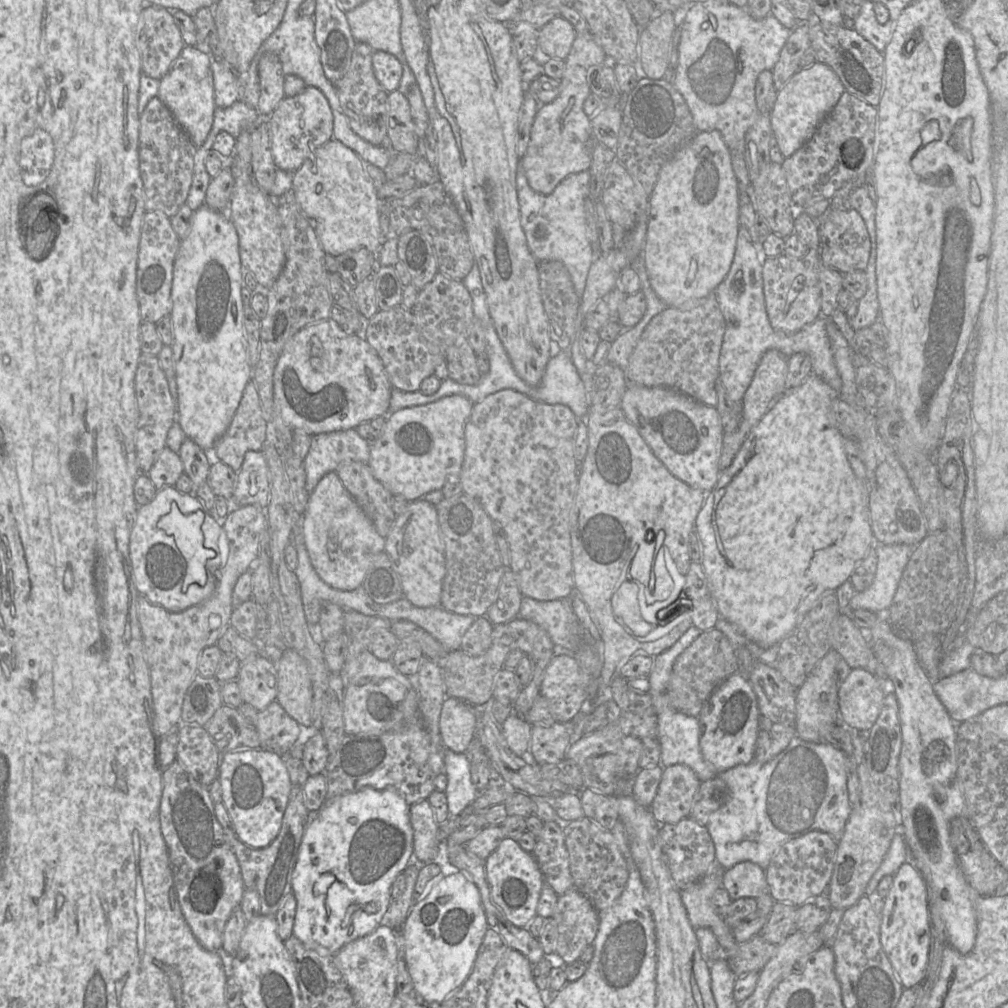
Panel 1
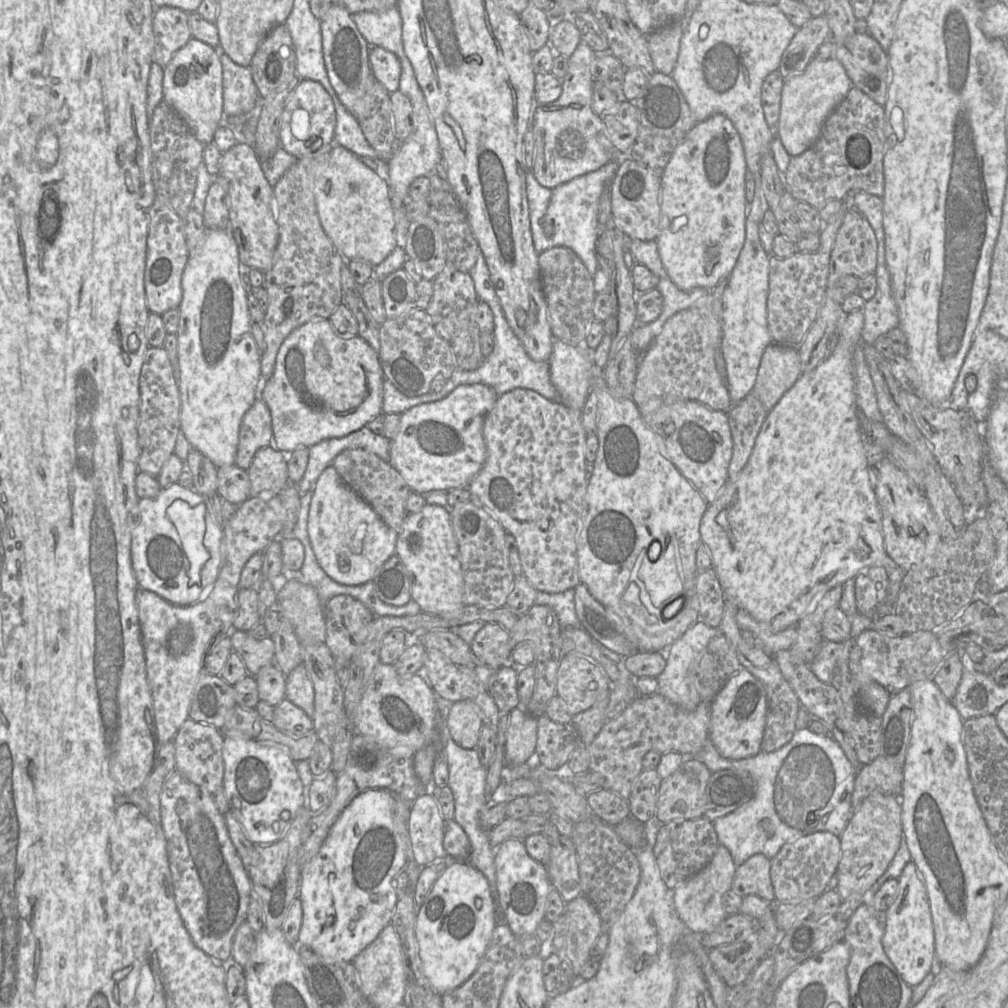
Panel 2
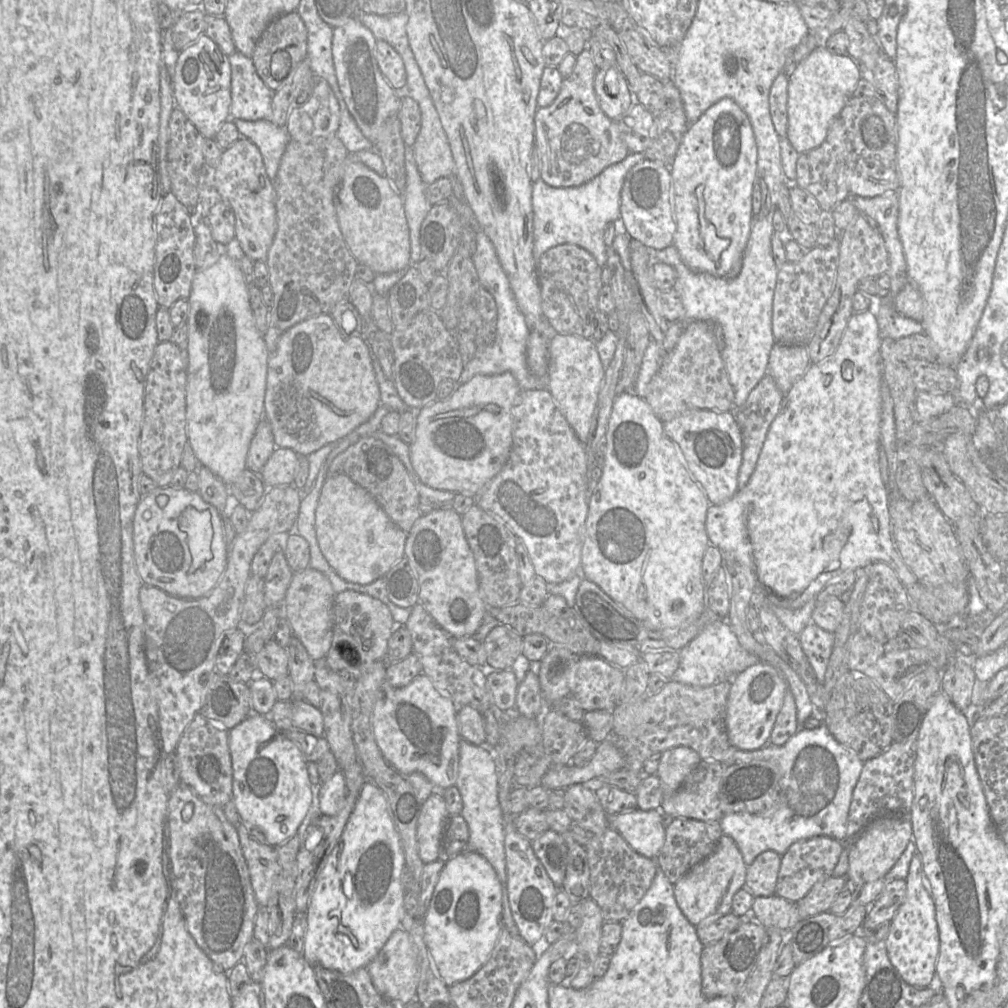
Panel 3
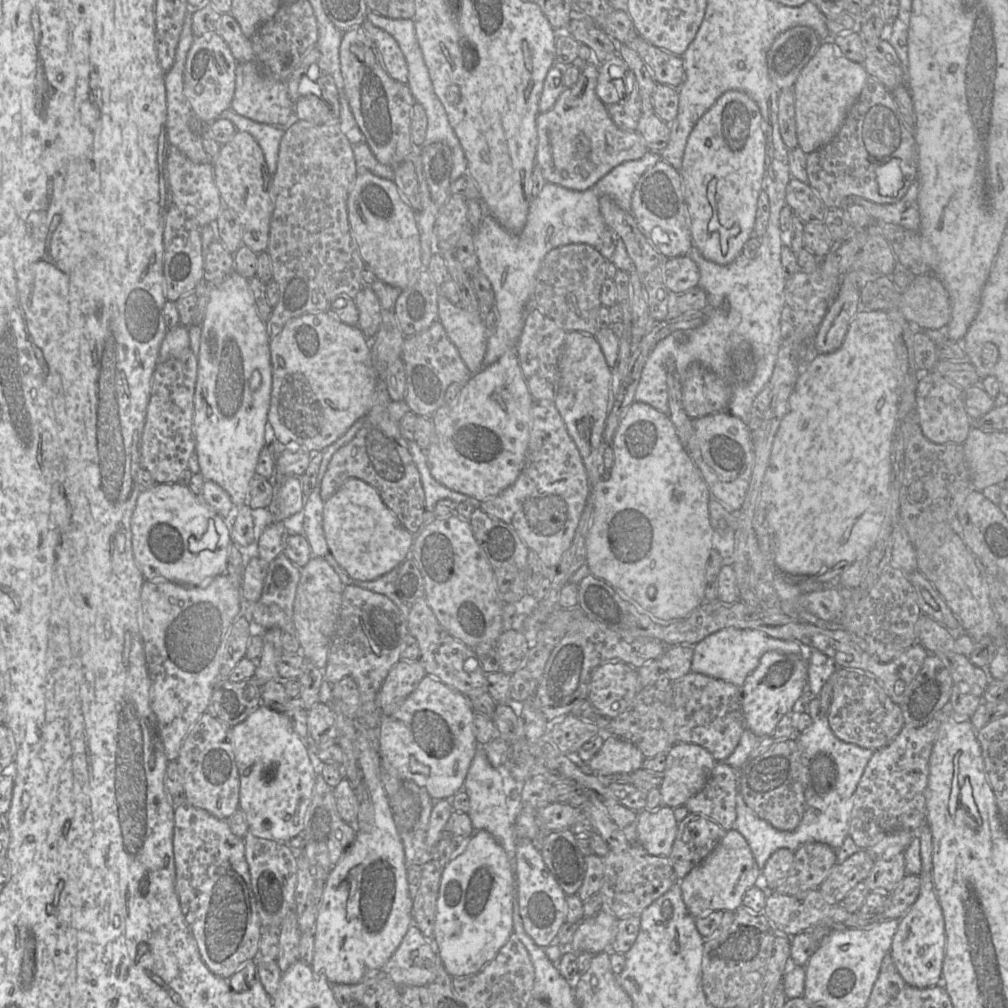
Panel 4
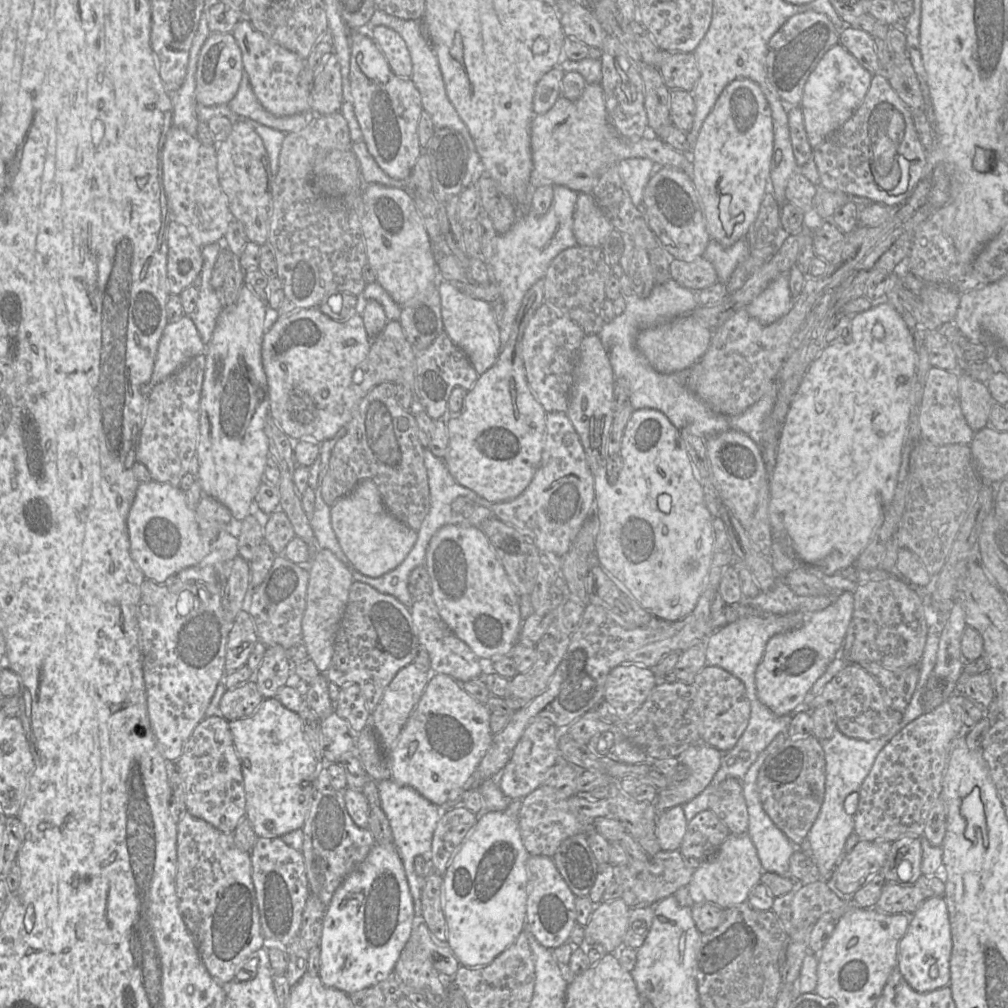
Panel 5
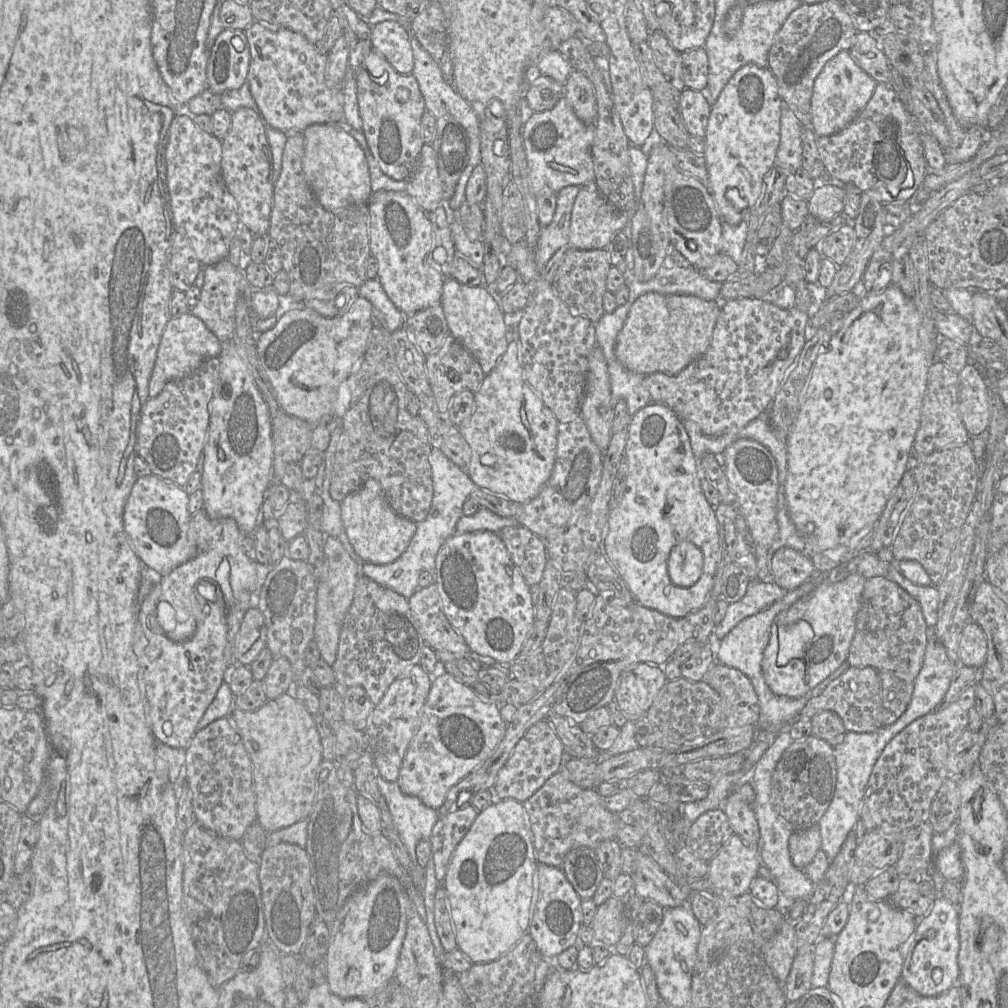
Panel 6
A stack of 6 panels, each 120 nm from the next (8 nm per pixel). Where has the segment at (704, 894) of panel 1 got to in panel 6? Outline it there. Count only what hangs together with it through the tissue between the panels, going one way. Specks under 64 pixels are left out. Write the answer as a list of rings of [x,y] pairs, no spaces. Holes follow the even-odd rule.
[[[733,834],[708,862],[707,879],[715,888],[740,895],[749,891],[760,863],[757,846],[748,845]]]

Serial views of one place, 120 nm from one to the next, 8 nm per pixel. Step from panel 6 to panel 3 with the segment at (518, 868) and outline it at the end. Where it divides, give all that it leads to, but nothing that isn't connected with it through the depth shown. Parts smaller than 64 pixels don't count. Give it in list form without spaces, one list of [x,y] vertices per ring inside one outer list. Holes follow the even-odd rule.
[[[466,851],[444,865],[424,917],[424,940],[439,975],[450,987],[472,977],[489,959],[502,929],[502,885],[491,864],[480,854]]]

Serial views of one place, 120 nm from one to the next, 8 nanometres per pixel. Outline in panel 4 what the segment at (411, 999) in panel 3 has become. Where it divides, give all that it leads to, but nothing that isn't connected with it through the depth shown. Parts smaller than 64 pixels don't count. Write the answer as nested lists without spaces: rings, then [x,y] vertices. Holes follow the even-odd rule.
[[[411,924],[402,942],[381,970],[403,988],[427,986],[440,966],[443,963],[438,955],[436,941],[428,940],[415,924]]]

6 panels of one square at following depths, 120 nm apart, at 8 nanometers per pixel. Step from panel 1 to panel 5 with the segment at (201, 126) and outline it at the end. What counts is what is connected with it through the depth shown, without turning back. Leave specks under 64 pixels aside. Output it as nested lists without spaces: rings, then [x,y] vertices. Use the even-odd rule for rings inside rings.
[[[212,32],[202,46],[196,71],[195,98],[204,106],[227,105],[244,74],[242,52],[232,33]]]

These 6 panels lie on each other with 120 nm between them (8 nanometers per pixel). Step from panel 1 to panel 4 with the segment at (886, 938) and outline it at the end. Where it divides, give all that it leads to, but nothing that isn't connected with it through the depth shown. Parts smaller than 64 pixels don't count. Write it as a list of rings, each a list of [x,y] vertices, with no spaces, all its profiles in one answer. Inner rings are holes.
[[[922,826],[918,836],[921,858],[921,872],[918,875],[920,892],[914,904],[899,919],[898,928],[892,938],[890,954],[898,973],[907,984],[915,988],[927,988],[942,984],[946,936],[944,916],[933,880],[933,838],[929,826]]]

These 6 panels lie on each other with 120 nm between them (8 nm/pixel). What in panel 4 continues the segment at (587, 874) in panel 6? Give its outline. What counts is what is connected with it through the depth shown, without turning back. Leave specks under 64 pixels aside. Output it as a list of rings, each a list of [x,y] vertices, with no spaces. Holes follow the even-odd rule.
[[[570,830],[553,831],[539,845],[542,858],[568,896],[577,894],[585,872],[585,856],[577,845],[577,836]]]

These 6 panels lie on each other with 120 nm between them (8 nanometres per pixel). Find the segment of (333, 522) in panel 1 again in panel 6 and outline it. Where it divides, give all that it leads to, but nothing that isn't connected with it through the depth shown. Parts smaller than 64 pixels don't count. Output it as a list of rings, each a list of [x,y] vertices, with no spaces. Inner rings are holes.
[[[374,479],[367,480],[359,489],[346,496],[340,502],[341,519],[347,537],[356,554],[365,562],[373,564],[389,564],[395,561],[407,549],[416,532],[414,521],[398,515],[388,504],[385,493]]]

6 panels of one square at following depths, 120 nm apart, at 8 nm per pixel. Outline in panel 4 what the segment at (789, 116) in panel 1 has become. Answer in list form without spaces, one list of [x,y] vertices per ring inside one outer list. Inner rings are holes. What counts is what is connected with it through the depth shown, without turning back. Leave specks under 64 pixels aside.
[[[832,38],[821,42],[792,87],[798,147],[803,152],[811,153],[833,139],[857,101],[867,78],[868,73],[863,64],[851,61],[839,53]]]

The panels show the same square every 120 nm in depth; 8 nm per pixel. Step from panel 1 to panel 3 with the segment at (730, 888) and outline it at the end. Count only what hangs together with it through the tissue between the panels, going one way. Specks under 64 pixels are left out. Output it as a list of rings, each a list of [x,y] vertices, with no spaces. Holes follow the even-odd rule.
[[[773,850],[760,853],[746,868],[744,887],[754,897],[775,894],[781,855]]]

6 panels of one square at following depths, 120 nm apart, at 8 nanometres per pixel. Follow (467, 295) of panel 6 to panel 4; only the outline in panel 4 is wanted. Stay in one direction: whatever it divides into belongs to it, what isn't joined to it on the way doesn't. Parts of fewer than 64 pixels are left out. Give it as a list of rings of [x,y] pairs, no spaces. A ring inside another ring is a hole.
[[[438,294],[438,320],[472,374],[482,368],[487,333],[479,313],[471,313]]]

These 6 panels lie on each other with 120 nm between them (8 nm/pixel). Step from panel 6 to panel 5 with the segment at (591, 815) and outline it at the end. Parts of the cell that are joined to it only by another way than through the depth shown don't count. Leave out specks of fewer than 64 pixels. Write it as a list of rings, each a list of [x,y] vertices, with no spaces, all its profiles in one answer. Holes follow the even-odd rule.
[[[540,786],[521,800],[518,812],[518,824],[521,839],[530,855],[541,855],[552,857],[560,844],[567,838],[576,834],[587,834],[592,829],[592,823],[582,823],[569,809],[567,799],[557,797],[553,791],[546,786]]]

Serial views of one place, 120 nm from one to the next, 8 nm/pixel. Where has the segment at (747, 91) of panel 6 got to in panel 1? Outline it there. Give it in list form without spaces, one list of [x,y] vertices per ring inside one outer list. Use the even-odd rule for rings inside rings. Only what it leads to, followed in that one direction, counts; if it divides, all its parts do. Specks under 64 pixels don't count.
[[[717,130],[696,132],[661,168],[649,197],[642,259],[652,289],[668,307],[679,308],[690,300],[705,298],[728,274],[740,229],[739,195],[731,152]]]

